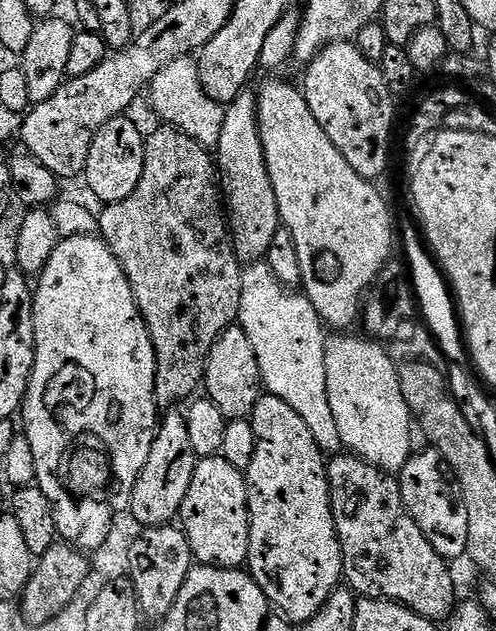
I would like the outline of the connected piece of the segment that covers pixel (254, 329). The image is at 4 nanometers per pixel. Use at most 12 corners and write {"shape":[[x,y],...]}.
{"shape":[[268,264],[243,270],[236,323],[263,388],[292,405],[302,353],[325,353],[312,301]]}

